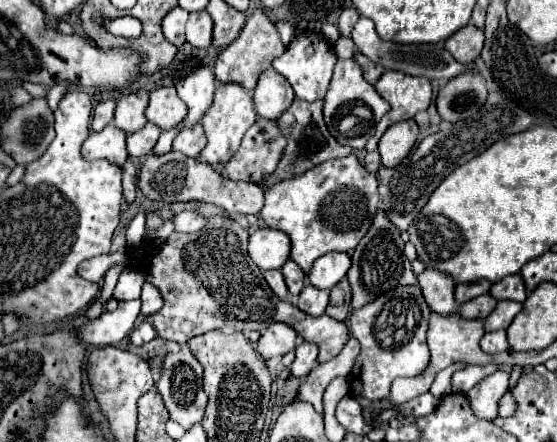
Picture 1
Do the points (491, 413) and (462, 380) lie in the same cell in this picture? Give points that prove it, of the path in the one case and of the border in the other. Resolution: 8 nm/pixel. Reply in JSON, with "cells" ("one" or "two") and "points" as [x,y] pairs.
{"cells":"two","points":[[466,394],[479,381],[481,381],[481,379],[488,377],[491,373],[494,373],[499,367]]}

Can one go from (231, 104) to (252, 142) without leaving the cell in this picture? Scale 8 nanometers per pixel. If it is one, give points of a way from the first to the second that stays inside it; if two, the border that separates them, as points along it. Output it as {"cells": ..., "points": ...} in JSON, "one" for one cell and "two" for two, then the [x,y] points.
{"cells":"two","points":[[219,169],[222,164],[229,162],[229,159],[237,152],[245,133],[249,130],[249,127],[253,126],[258,117]]}

